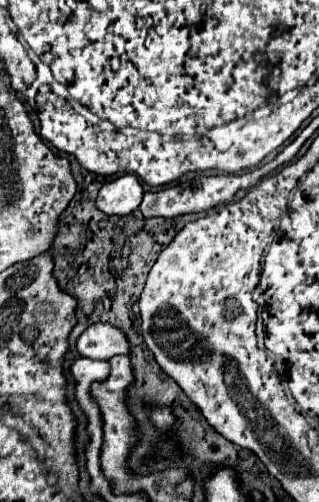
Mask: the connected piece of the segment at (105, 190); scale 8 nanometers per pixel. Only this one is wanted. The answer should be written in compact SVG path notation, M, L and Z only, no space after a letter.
M121 175L101 187L97 207L107 215L127 215L139 207L143 193L143 185L135 175Z

